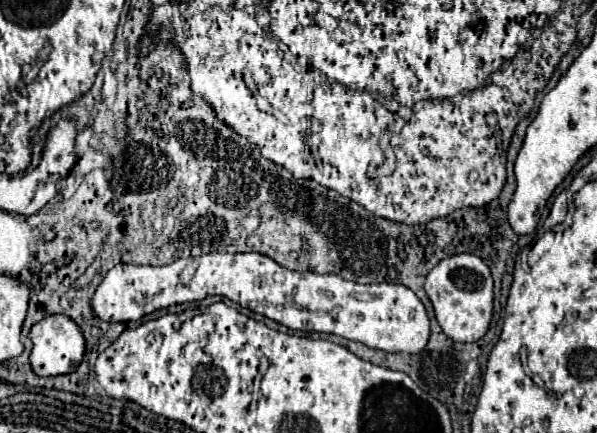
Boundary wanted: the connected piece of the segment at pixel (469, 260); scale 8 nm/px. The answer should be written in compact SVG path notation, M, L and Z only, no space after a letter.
M456 254L444 258L430 270L426 276L426 294L434 304L436 320L442 326L444 334L454 342L476 342L480 340L490 326L492 302L494 302L494 284L490 268L474 254Z

